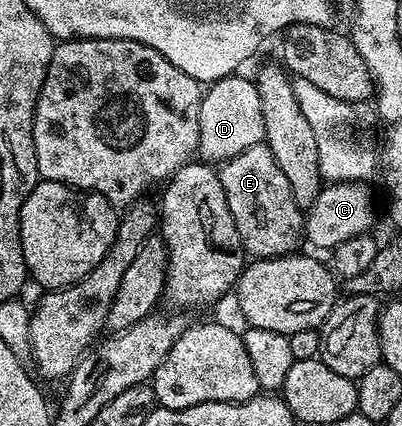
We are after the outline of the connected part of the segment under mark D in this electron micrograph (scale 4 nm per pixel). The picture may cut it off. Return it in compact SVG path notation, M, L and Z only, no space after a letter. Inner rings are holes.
M233 73L222 77L217 83L207 84L200 97L200 146L201 156L212 161L227 161L238 157L250 145L264 142L264 118L262 101L258 101L258 89L244 73Z

